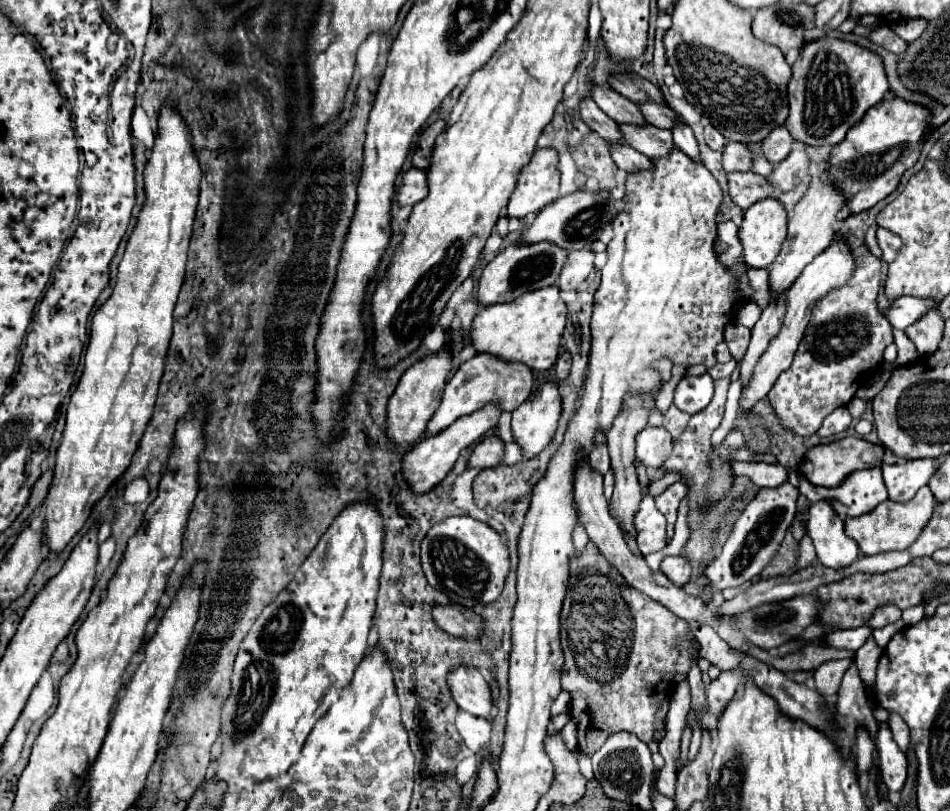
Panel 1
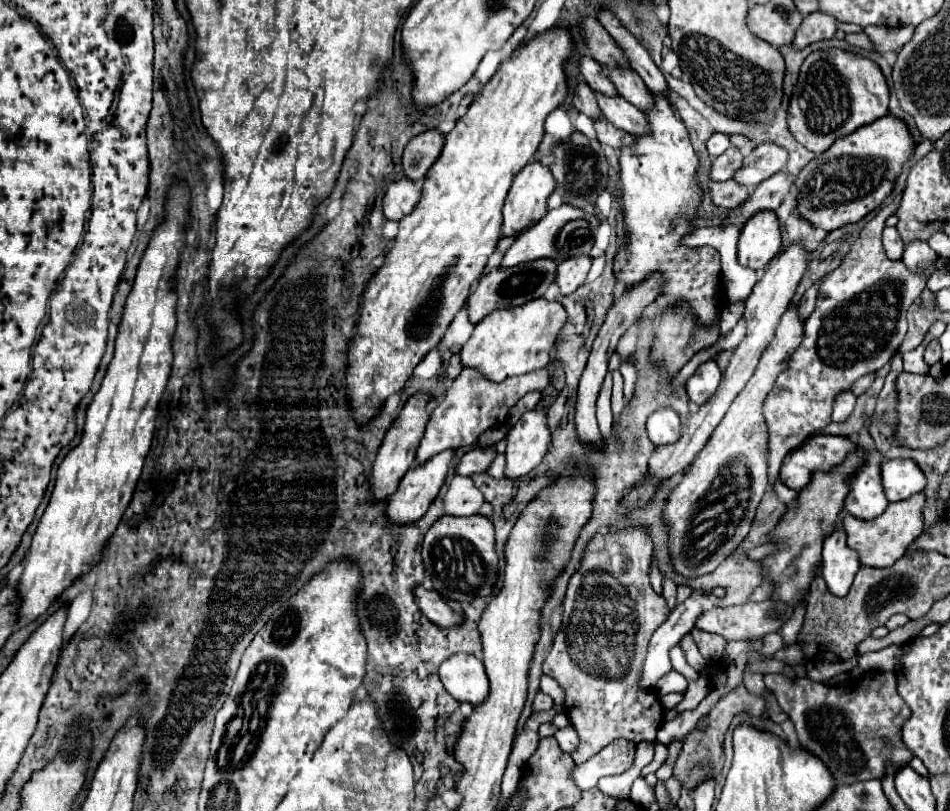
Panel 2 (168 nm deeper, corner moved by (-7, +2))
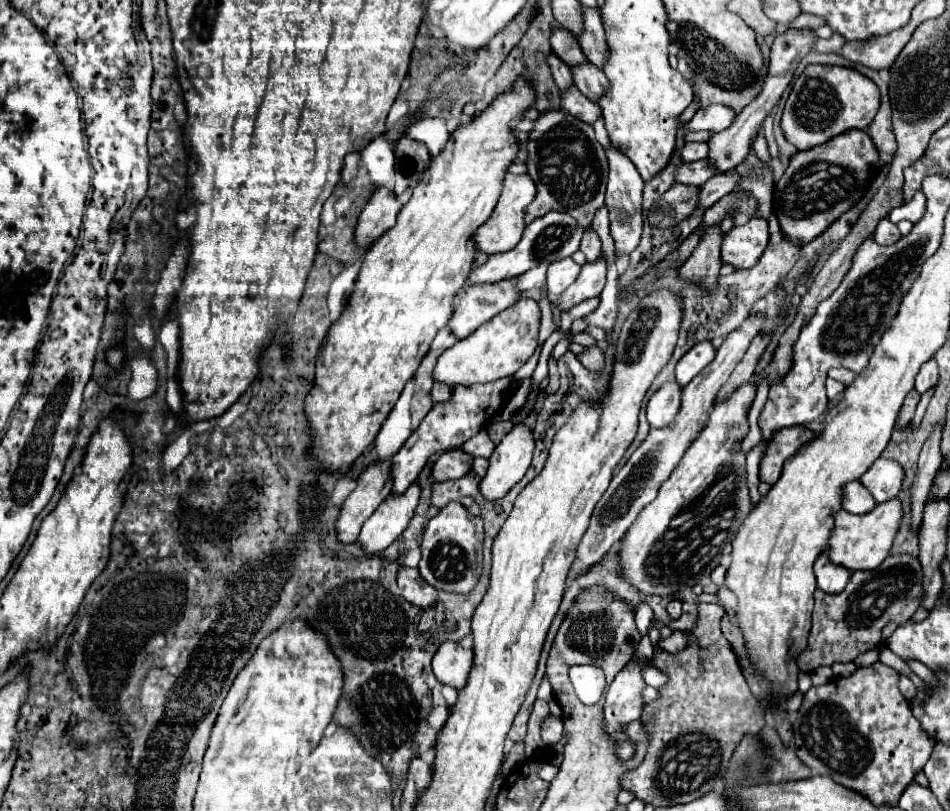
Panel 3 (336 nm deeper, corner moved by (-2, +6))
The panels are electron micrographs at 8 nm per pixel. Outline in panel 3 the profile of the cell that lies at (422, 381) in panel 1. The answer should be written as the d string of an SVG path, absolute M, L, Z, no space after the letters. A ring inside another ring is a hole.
M377 461L367 465L359 477L355 491L345 499L341 515L337 519L339 541L357 541L363 523L373 515L373 511L391 493L391 463Z

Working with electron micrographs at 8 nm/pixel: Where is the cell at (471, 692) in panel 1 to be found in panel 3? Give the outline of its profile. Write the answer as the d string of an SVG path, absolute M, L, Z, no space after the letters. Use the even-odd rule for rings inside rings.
M445 641L445 643L439 645L437 653L433 655L433 673L435 673L437 681L441 685L451 685L457 691L465 689L465 683L467 683L467 677L469 677L471 669L473 669L473 651L471 649L463 649L459 643Z

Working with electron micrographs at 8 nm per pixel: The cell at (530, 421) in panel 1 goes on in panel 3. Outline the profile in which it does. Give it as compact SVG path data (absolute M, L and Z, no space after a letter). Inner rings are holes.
M525 423L515 425L495 447L489 457L487 475L481 481L481 493L485 499L501 499L515 483L519 483L531 465L535 451L535 437Z

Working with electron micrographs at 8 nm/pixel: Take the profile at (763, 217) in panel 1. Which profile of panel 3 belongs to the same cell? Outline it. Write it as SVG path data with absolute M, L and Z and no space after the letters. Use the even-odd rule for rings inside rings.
M753 217L745 225L733 227L723 237L721 259L737 269L749 269L759 261L769 245L769 227L763 217Z

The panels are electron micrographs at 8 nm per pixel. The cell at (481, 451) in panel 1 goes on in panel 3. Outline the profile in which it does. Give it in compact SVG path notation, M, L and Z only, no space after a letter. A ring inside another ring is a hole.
M453 449L443 453L433 465L433 481L447 481L447 479L461 479L473 467L473 457L463 449Z

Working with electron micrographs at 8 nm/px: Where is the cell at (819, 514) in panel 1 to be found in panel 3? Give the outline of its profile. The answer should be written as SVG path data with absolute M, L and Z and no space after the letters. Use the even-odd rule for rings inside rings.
M823 551L815 561L815 577L817 587L825 593L839 593L845 589L849 581L849 569L843 569L843 565L835 565L829 559L829 553Z

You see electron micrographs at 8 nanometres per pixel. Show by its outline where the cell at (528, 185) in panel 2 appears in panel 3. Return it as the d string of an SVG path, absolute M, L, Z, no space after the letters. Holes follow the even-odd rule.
M507 173L505 181L503 181L501 197L499 197L499 203L497 203L493 215L473 235L473 241L477 243L479 251L493 255L493 253L503 253L503 251L513 249L525 231L525 217L527 217L525 209L533 199L535 199L535 183L531 181L531 177L527 177L527 173L521 173L521 175Z

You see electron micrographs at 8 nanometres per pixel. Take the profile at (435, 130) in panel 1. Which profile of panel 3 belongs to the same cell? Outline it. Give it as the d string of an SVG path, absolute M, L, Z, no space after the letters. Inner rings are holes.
M403 135L397 141L397 149L395 149L395 167L397 167L395 193L401 195L405 187L415 187L429 161L431 155L427 145Z

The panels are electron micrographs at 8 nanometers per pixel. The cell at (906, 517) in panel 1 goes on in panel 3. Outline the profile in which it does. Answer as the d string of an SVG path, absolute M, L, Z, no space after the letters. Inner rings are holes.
M899 499L879 503L873 511L869 511L865 515L853 515L853 513L847 513L841 509L839 513L835 513L835 529L829 539L831 561L847 567L851 571L877 569L891 551L895 535L899 533L901 519L903 519L903 503Z

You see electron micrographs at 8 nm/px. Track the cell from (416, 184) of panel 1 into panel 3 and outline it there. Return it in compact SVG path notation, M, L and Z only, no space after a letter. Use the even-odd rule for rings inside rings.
M379 187L373 191L371 199L363 207L355 231L355 239L361 247L365 247L369 241L375 241L381 237L387 229L395 225L395 217L401 209L401 201L397 195L385 187Z

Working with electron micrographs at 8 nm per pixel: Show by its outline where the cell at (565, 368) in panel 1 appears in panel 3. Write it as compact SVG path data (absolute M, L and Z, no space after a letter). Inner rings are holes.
M553 355L549 357L549 385L547 385L547 393L555 393L559 389L559 373L557 373L557 363L553 359Z

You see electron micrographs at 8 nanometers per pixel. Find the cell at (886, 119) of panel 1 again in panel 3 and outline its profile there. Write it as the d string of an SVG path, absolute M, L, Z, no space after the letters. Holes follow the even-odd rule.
M851 129L809 151L799 151L791 157L787 173L779 179L773 193L773 207L783 233L803 243L813 241L833 221L855 207L867 193L869 181L877 169L871 169L875 161L881 161L879 149L867 131Z

